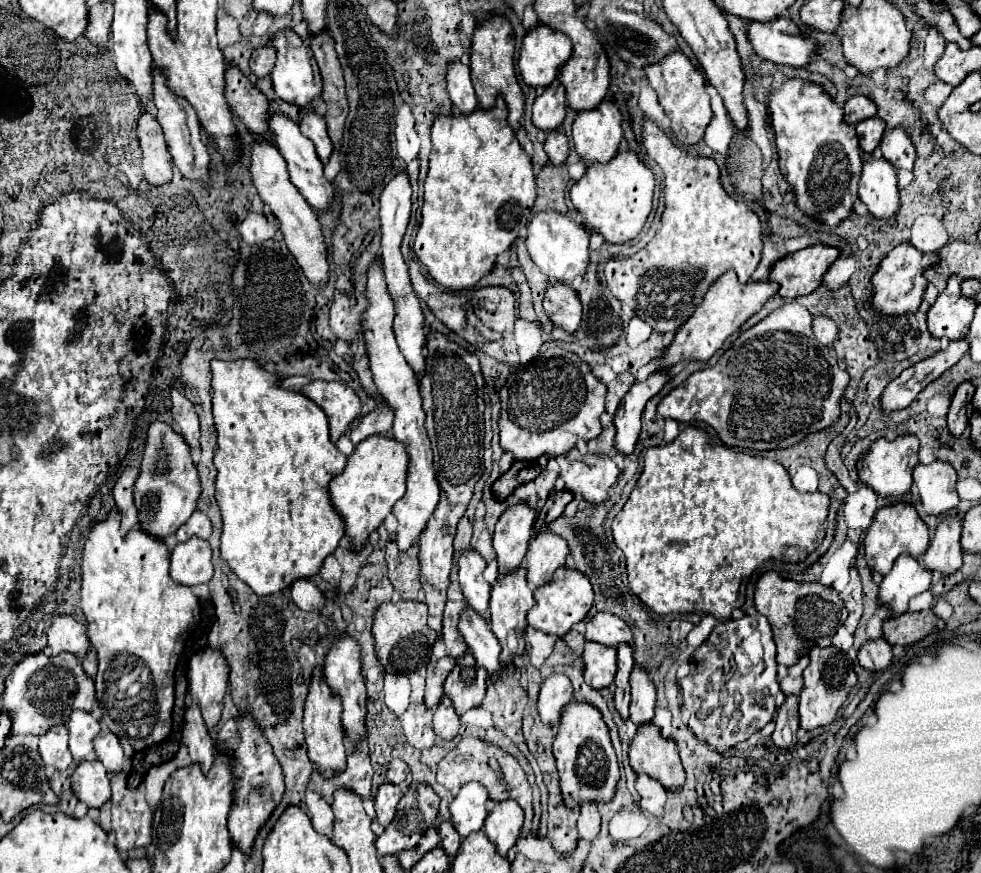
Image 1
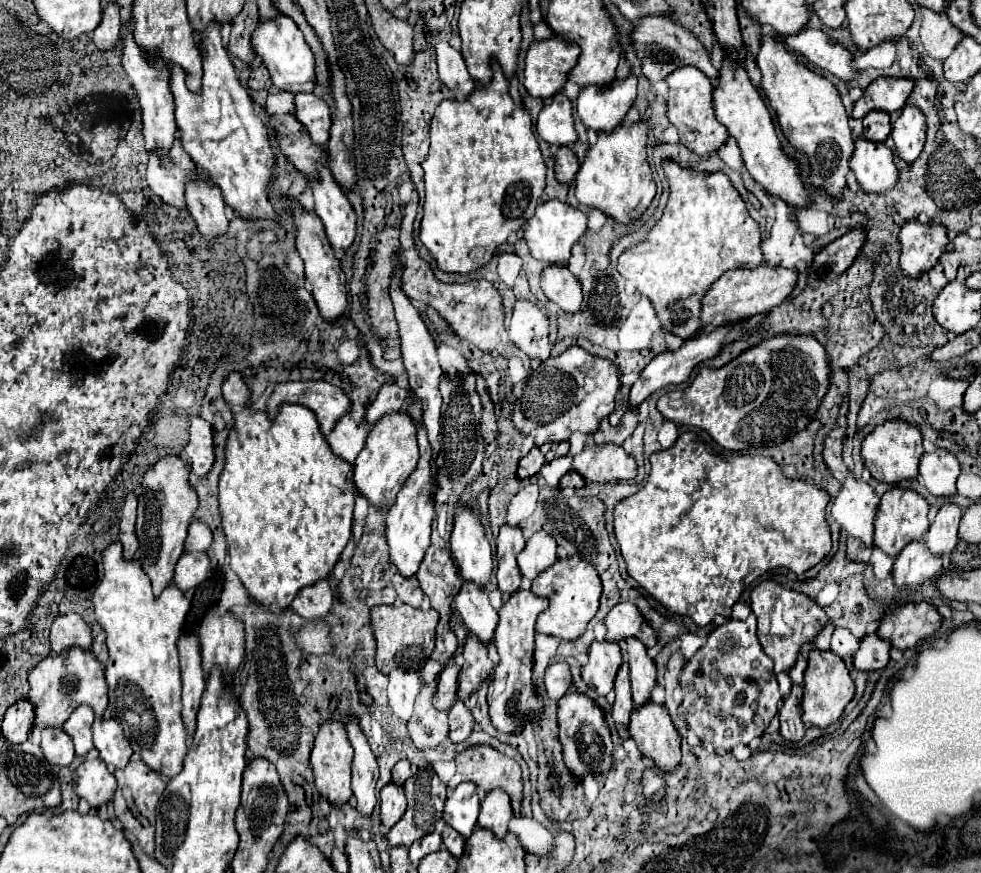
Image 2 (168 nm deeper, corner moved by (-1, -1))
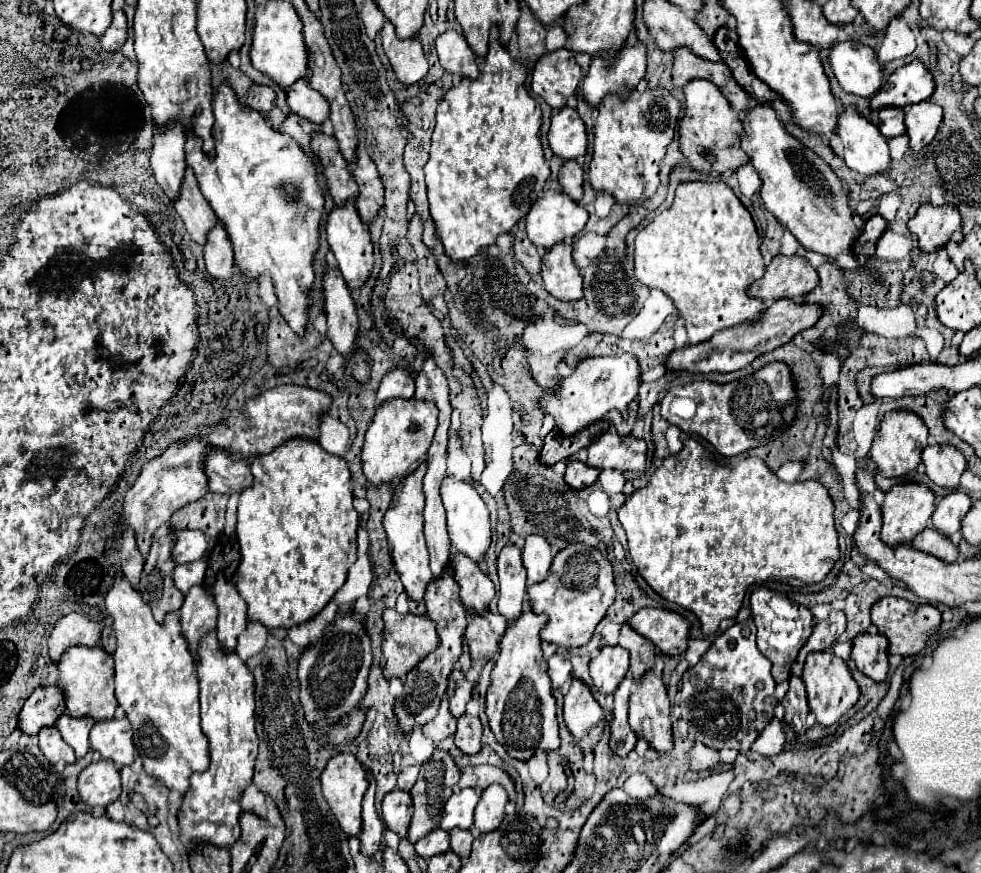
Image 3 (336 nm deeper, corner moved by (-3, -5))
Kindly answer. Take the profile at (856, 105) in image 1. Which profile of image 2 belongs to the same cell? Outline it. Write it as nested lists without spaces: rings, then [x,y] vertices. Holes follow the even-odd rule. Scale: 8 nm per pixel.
[[[881,77],[875,79],[865,91],[863,97],[855,103],[851,117],[863,119],[869,111],[897,111],[903,109],[909,93],[913,89],[911,79],[895,79],[895,77]]]

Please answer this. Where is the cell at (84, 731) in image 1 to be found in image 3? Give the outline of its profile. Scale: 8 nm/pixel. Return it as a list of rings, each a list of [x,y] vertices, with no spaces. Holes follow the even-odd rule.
[[[67,713],[59,715],[59,721],[55,721],[55,727],[59,729],[63,741],[73,747],[77,759],[89,751],[89,731],[93,725],[95,719],[91,717],[71,717]]]

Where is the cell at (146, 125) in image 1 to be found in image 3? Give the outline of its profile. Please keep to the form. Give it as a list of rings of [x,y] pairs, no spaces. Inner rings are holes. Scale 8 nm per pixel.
[[[187,167],[181,195],[173,205],[175,205],[177,215],[185,223],[185,229],[191,235],[191,239],[199,245],[205,245],[207,233],[215,227],[217,217],[215,217],[213,209],[209,207],[209,203],[205,201],[205,197],[201,195],[195,173],[191,167]]]

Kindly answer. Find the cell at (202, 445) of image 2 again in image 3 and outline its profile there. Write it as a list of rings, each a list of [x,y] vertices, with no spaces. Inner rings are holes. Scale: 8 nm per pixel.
[[[225,449],[207,451],[205,473],[209,477],[209,491],[213,493],[241,493],[253,485],[251,461],[233,461]]]

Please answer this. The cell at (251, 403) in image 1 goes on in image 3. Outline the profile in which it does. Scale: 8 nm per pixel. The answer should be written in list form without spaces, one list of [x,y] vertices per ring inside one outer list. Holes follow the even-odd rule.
[[[291,439],[269,455],[255,457],[251,473],[255,483],[241,493],[237,511],[237,537],[241,543],[237,591],[249,605],[249,621],[259,621],[267,629],[291,629],[325,609],[337,589],[343,587],[347,571],[357,559],[359,515],[353,509],[349,465],[345,459],[327,453],[317,441]]]

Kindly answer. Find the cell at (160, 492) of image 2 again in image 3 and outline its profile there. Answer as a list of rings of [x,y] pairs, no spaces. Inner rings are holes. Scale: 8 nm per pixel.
[[[171,533],[153,543],[141,573],[141,583],[137,585],[143,601],[153,609],[153,617],[161,625],[167,613],[179,611],[183,605],[183,593],[173,585],[175,563],[171,559],[171,547]]]

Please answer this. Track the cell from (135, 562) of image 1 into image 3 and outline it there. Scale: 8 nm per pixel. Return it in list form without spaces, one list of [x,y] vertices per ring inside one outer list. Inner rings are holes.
[[[119,577],[111,591],[105,597],[105,605],[109,615],[113,617],[113,629],[117,633],[117,649],[115,657],[115,697],[119,705],[125,709],[127,719],[133,725],[133,743],[137,753],[143,759],[145,771],[163,781],[169,789],[177,789],[181,795],[187,793],[187,777],[191,773],[201,773],[207,769],[207,737],[199,727],[199,695],[195,681],[195,659],[189,651],[189,645],[181,633],[179,613],[171,613],[165,617],[165,625],[159,625],[149,605],[141,599],[141,595],[127,583],[125,577]]]

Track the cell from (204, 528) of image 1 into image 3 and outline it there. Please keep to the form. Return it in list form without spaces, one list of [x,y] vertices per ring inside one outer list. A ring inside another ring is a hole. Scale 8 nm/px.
[[[179,531],[175,535],[175,545],[173,545],[173,561],[177,565],[191,563],[203,557],[207,549],[207,537],[199,531]]]

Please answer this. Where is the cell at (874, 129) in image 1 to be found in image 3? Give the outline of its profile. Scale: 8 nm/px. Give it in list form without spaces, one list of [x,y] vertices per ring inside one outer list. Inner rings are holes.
[[[883,107],[879,111],[879,131],[891,139],[897,135],[905,133],[905,125],[903,125],[903,109],[899,107]]]

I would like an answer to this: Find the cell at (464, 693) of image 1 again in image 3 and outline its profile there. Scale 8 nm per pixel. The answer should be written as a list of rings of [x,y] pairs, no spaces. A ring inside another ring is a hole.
[[[469,613],[471,615],[471,621],[467,625],[467,633],[465,633],[465,639],[469,643],[469,649],[471,649],[471,657],[477,659],[479,655],[491,655],[495,649],[497,649],[497,641],[499,641],[499,635],[491,629],[489,621],[479,615],[479,613]]]

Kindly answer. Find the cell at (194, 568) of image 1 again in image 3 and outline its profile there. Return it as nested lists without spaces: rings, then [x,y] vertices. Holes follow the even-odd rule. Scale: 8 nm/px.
[[[193,561],[193,563],[187,563],[187,565],[177,565],[175,571],[173,571],[175,587],[185,595],[189,591],[189,587],[203,583],[205,569],[207,569],[205,561]]]

